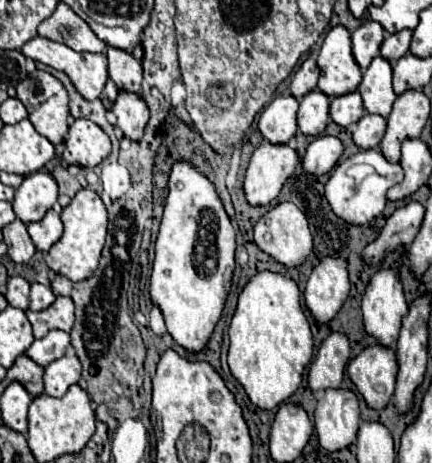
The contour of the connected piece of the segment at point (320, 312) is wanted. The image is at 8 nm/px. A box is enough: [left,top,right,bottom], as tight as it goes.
[304,258,350,324]

